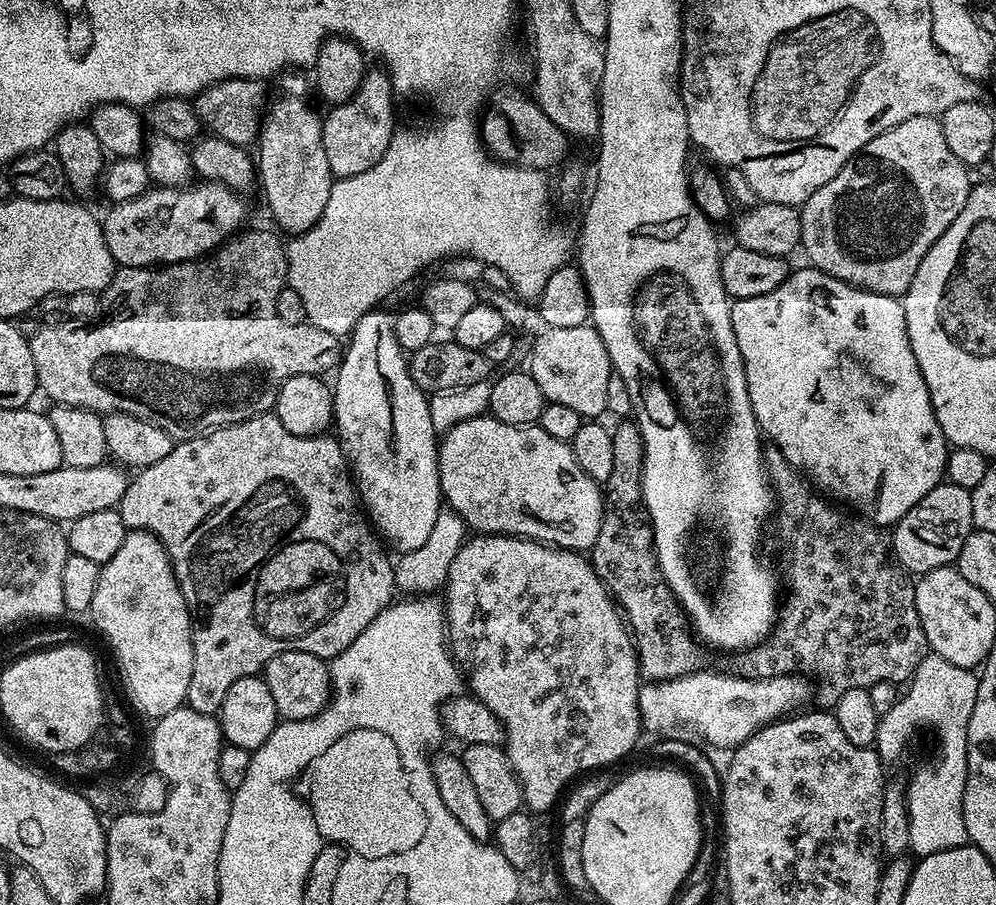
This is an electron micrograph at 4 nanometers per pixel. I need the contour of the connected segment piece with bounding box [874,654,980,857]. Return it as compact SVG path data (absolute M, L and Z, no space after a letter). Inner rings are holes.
M935 654L925 656L907 681L894 710L880 718L876 743L881 757L896 756L912 740L916 728L933 728L940 743L940 757L920 768L906 784L910 818L911 851L917 857L961 848L969 843L966 822L962 818L962 794L968 777L968 727L974 702L978 702L980 677L973 669L954 666Z

